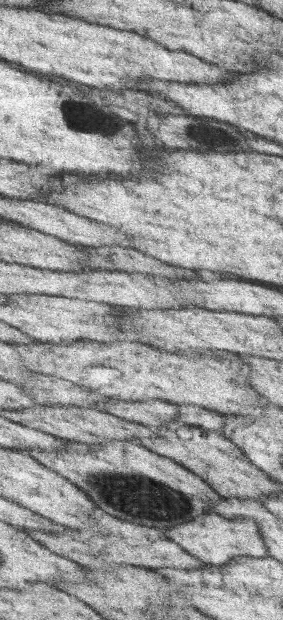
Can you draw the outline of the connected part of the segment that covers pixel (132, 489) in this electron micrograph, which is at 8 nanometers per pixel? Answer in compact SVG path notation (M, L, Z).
M114 439L97 444L66 440L62 449L27 449L26 453L64 475L91 495L100 509L105 509L106 513L130 526L144 525L148 529L167 530L200 515L212 513L210 507L222 499L222 495L194 470L151 451L135 440Z

